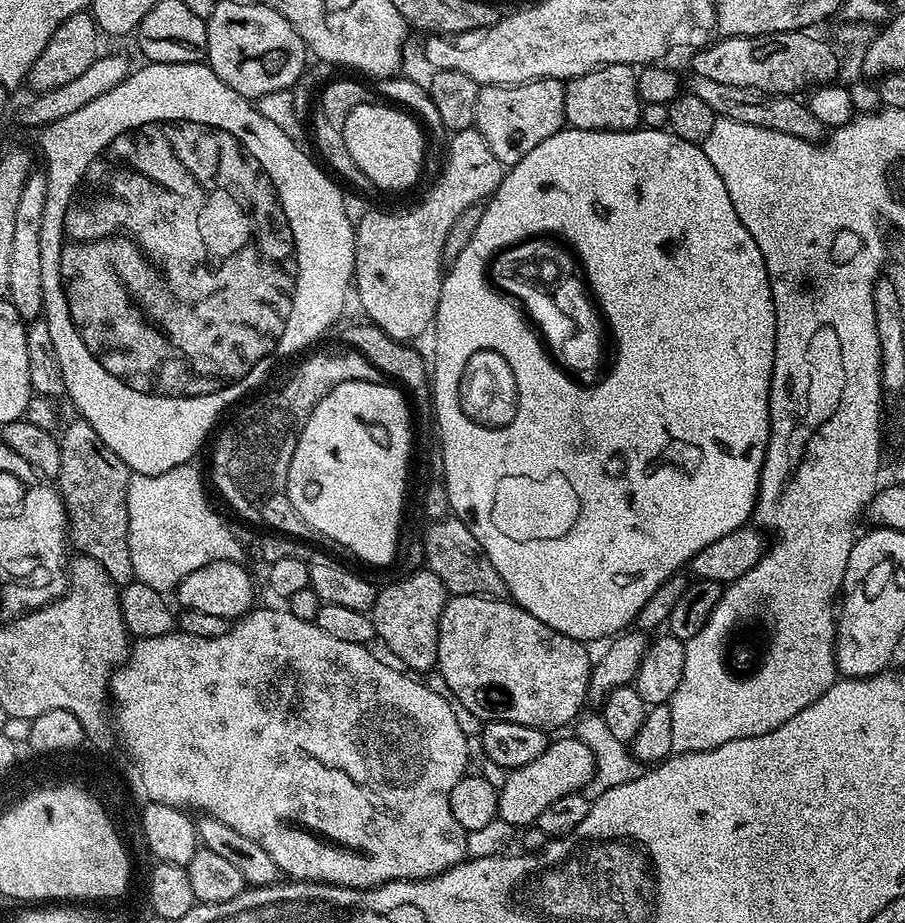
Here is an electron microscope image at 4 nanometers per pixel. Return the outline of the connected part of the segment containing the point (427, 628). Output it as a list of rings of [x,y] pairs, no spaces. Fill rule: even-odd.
[[[429,570],[412,572],[385,588],[381,587],[370,613],[379,643],[384,643],[405,669],[416,674],[428,672],[431,668],[433,671],[437,667],[440,619],[449,599],[442,582]]]

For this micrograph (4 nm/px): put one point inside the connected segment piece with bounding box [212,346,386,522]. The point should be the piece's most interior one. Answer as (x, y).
(251, 460)

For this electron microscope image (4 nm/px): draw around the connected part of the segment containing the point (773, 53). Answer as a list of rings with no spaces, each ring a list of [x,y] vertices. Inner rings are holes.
[[[807,31],[771,32],[768,36],[725,36],[715,42],[708,42],[697,47],[691,54],[692,72],[702,78],[710,78],[710,82],[722,82],[725,86],[746,86],[757,88],[763,92],[772,92],[776,96],[800,94],[803,88],[815,89],[817,86],[831,84],[840,72],[840,60],[836,52],[824,40],[816,36],[808,36]]]

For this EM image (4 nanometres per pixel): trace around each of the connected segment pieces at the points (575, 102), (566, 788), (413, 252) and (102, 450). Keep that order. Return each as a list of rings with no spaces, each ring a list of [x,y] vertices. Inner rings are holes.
[[[603,64],[593,72],[571,77],[564,86],[565,125],[595,132],[630,132],[641,127],[642,101],[636,73],[631,64]]]
[[[569,734],[565,740],[553,739],[548,749],[541,756],[534,758],[521,768],[513,768],[507,773],[504,785],[499,785],[500,811],[499,819],[505,820],[509,826],[531,826],[557,798],[566,798],[566,794],[579,792],[592,781],[596,773],[594,754],[590,746],[586,746],[575,735]]]
[[[475,127],[467,128],[461,132],[451,133],[452,141],[448,144],[448,157],[444,160],[444,169],[440,172],[440,177],[436,180],[436,185],[428,192],[428,197],[421,202],[417,208],[412,208],[409,212],[396,212],[393,216],[387,216],[384,212],[372,212],[369,216],[364,216],[355,225],[356,229],[356,271],[354,273],[354,296],[360,299],[360,304],[364,307],[364,312],[371,323],[376,324],[386,332],[392,339],[403,342],[415,341],[415,336],[420,336],[424,331],[429,331],[430,325],[436,319],[436,307],[440,301],[440,286],[442,283],[442,268],[440,272],[440,264],[442,265],[442,257],[444,255],[444,243],[446,242],[446,234],[450,234],[450,226],[454,226],[454,222],[458,218],[458,214],[462,214],[468,208],[475,208],[481,202],[487,201],[495,192],[497,186],[504,181],[505,165],[498,162],[498,158],[494,158],[494,154],[490,150],[490,146],[486,146],[486,138],[482,138],[482,134],[477,132]]]
[[[76,418],[65,430],[64,436],[59,437],[60,453],[62,454],[62,466],[58,477],[58,491],[64,502],[64,509],[67,512],[67,539],[71,547],[79,555],[94,558],[106,574],[117,586],[133,583],[134,562],[130,562],[130,542],[128,541],[128,477],[130,469],[102,438],[98,438],[98,430],[90,426],[90,422]]]

